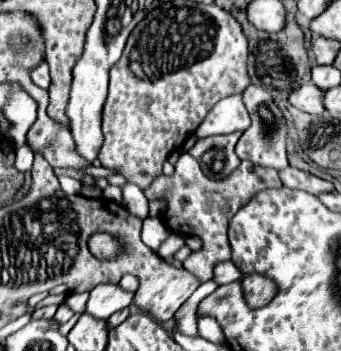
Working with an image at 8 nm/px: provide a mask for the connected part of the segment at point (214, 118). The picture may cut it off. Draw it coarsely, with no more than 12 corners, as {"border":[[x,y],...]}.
{"border":[[242,95],[220,99],[196,137],[244,131]]}

